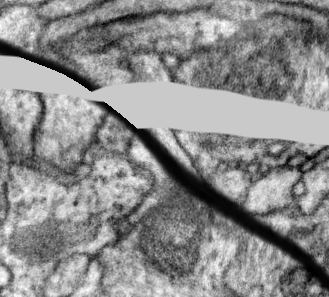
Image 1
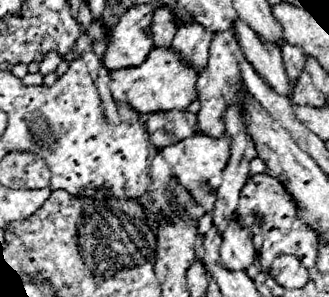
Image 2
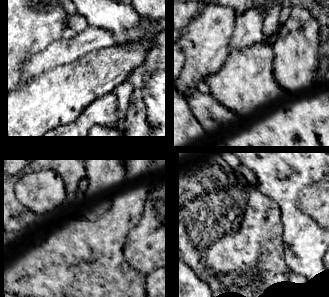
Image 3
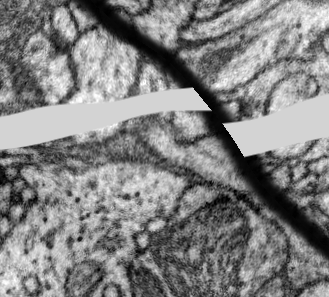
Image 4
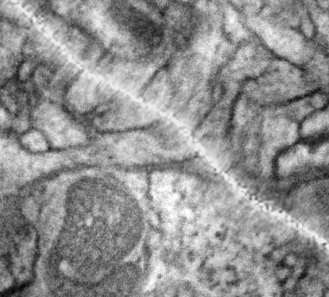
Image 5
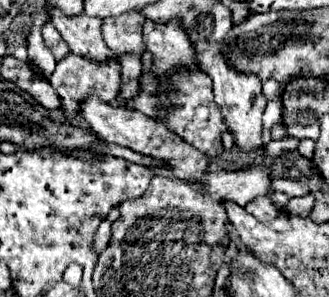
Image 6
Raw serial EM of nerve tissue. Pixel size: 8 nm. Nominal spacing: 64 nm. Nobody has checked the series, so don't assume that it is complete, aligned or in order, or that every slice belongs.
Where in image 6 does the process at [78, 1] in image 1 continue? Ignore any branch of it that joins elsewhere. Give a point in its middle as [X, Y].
[242, 102]

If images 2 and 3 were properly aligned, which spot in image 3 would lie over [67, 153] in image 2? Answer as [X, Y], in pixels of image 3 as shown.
[290, 168]

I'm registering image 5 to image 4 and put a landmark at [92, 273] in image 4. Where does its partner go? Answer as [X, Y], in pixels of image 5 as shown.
[171, 291]

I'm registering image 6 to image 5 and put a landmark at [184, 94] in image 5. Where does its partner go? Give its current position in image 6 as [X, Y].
[175, 94]

